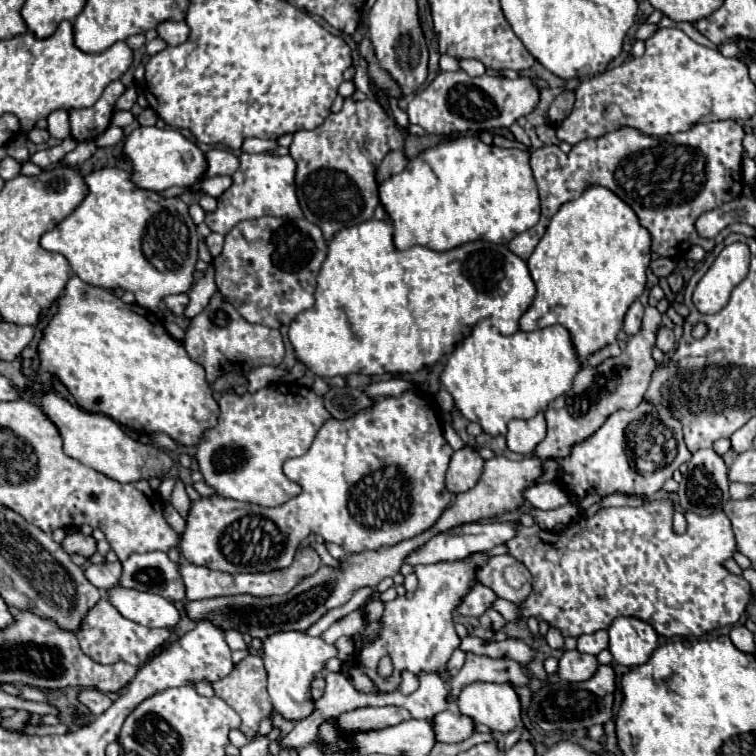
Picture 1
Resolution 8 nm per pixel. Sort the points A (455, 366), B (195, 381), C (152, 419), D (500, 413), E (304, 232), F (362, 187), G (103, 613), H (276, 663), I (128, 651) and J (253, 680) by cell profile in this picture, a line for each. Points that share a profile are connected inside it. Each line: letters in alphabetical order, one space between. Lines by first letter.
A D
B C
E
F
G I
H
J

